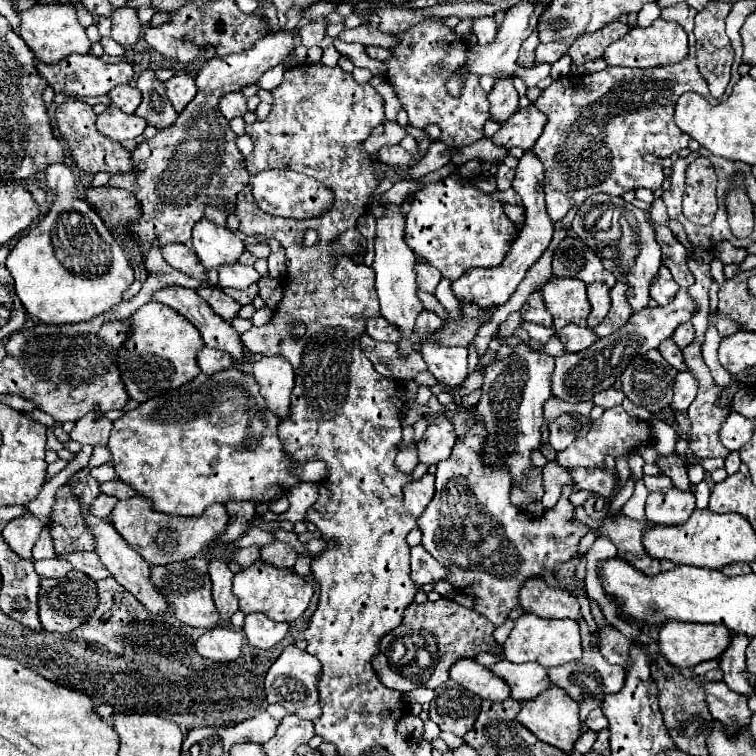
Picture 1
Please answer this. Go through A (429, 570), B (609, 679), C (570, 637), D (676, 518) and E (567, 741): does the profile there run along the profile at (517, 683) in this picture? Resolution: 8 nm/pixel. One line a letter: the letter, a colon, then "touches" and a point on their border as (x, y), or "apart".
A: apart
B: touches (548, 677)
C: touches (526, 663)
D: apart
E: touches (536, 695)

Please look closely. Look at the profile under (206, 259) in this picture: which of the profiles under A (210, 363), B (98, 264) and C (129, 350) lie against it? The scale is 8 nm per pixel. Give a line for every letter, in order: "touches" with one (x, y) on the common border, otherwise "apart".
A: apart
B: apart
C: apart

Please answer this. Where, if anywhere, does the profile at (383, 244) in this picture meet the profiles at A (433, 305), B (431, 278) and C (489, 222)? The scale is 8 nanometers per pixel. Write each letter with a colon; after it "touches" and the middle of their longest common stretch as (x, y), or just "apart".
A: touches (419, 299)
B: touches (415, 275)
C: touches (405, 240)

